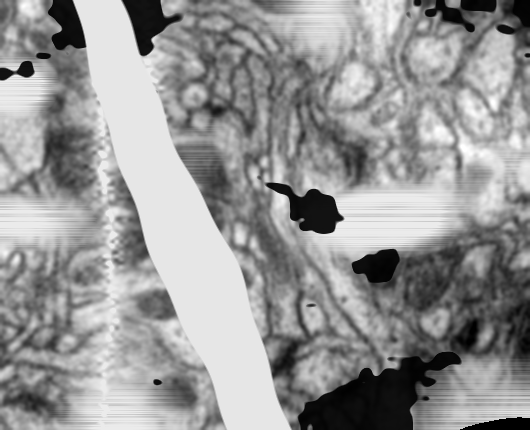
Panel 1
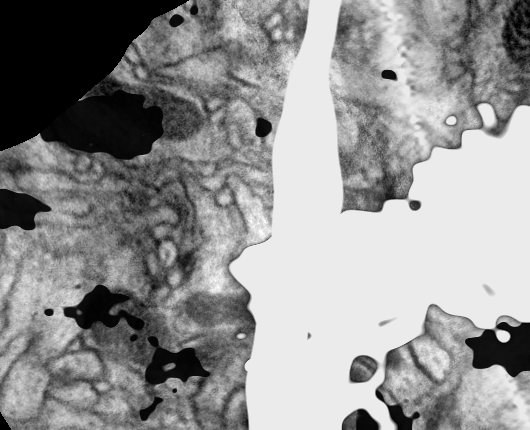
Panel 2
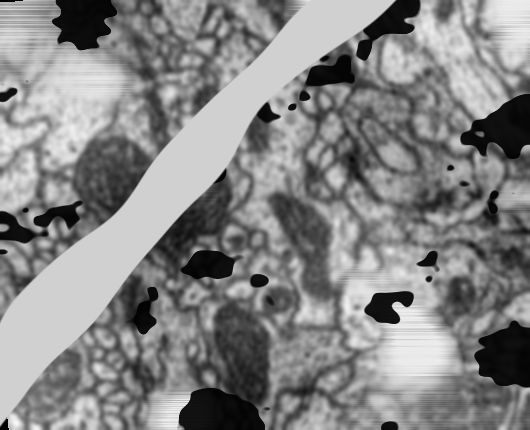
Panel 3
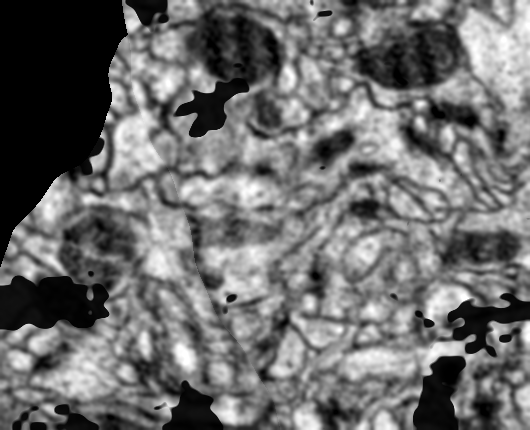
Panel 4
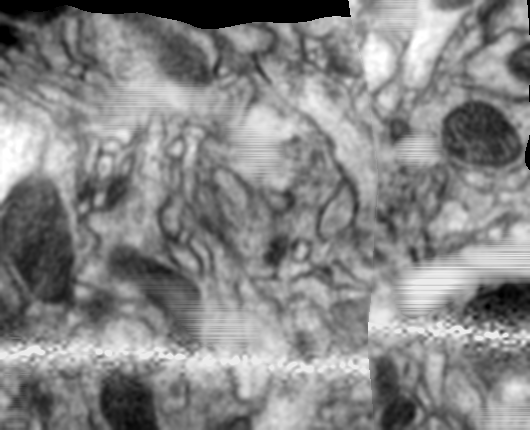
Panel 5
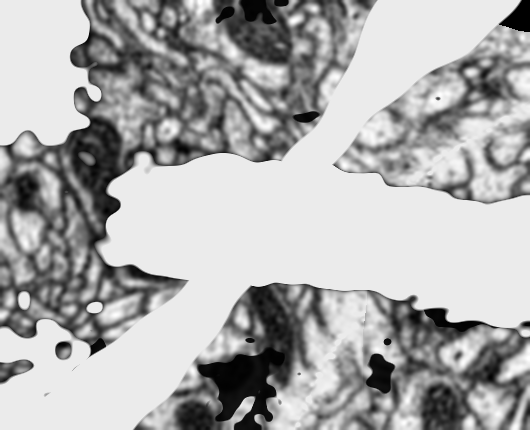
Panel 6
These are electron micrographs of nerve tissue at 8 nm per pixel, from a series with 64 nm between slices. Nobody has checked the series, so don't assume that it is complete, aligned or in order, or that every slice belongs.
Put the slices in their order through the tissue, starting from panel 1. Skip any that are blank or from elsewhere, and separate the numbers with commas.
1, 6, 2, 5, 3, 4

